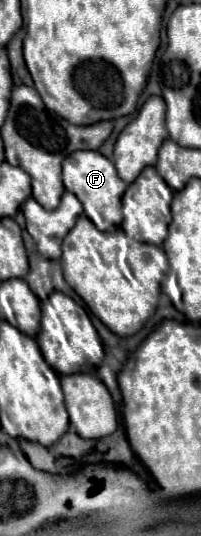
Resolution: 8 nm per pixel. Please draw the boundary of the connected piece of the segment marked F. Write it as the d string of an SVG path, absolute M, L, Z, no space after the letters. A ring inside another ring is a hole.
M77 151L65 157L63 161L63 185L67 191L75 193L83 203L85 215L100 231L113 231L121 225L121 197L127 189L127 183L119 179L113 161L103 157L99 151Z

